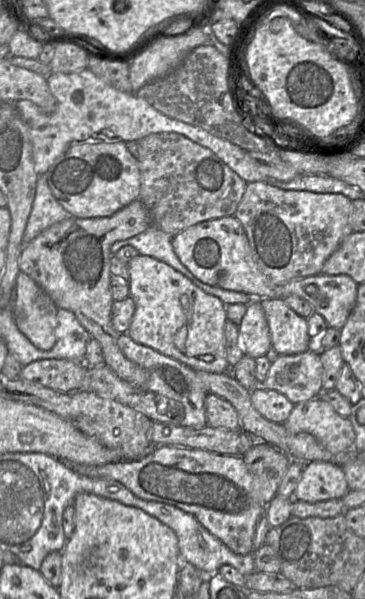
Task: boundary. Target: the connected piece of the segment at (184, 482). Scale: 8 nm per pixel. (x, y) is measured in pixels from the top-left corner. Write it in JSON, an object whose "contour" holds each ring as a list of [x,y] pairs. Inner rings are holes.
{"contour":[[[163,445],[155,446],[149,455],[134,461],[101,466],[66,459],[62,462],[80,475],[118,481],[141,499],[170,504],[192,514],[212,535],[241,555],[252,551],[257,522],[267,507],[257,498],[252,475],[242,456]]]}

